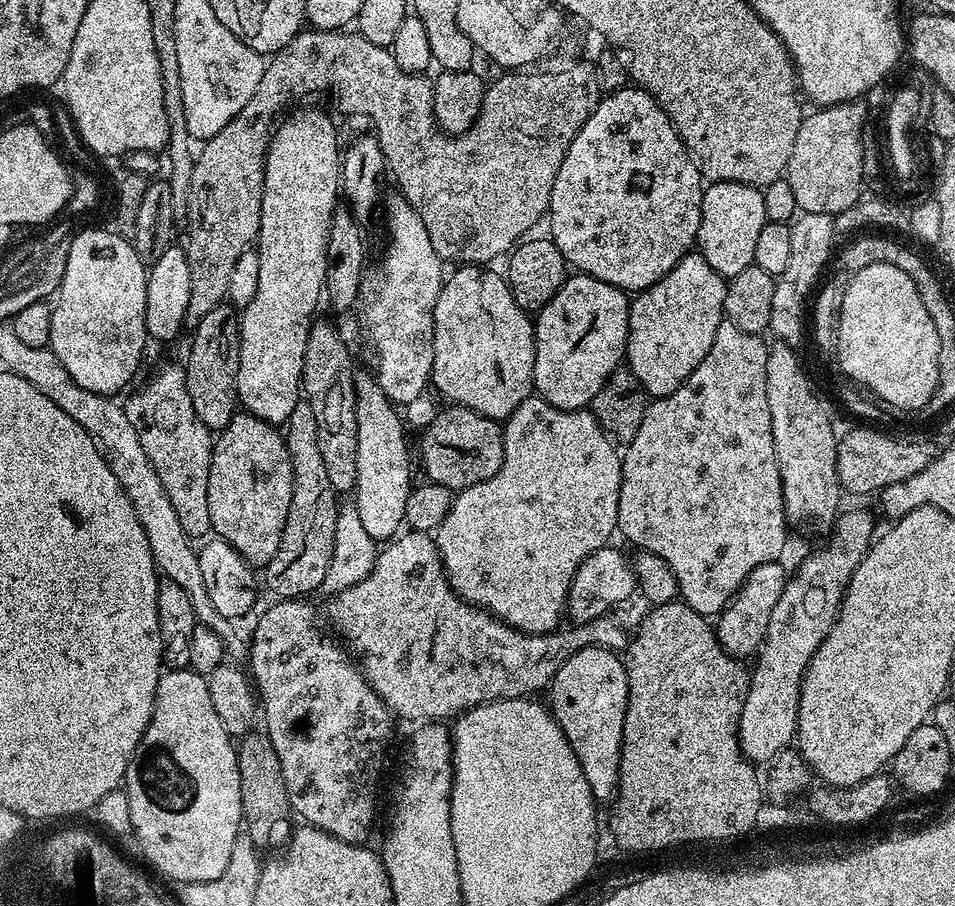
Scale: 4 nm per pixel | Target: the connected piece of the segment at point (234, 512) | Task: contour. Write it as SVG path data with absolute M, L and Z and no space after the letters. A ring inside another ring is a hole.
M237 415L231 421L233 424L221 431L210 506L215 535L221 536L249 569L264 570L284 537L292 475L283 435L260 416L243 415Z

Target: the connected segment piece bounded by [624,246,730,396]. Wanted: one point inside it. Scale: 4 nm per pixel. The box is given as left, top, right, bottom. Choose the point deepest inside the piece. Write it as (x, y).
(685, 305)

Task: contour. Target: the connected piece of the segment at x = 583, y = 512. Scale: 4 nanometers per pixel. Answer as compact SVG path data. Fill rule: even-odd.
M533 398L520 407L520 413L513 416L506 428L508 438L508 454L502 471L494 474L494 478L486 478L486 482L469 484L463 489L460 504L453 510L453 514L442 526L442 541L444 551L449 561L454 565L455 571L461 577L465 576L484 600L489 604L507 613L513 620L523 625L540 626L543 620L553 619L558 608L558 601L567 578L572 573L572 568L582 559L591 548L597 547L600 540L608 532L612 520L617 519L620 507L618 506L618 494L620 493L620 465L621 457L617 449L609 444L607 437L600 432L596 419L587 411L574 408L559 408L543 398Z

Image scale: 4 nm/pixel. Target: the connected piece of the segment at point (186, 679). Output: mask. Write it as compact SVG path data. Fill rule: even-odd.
M187 662L164 664L154 678L150 718L128 759L122 790L130 802L131 843L136 843L137 850L158 871L180 884L199 886L210 882L230 862L234 838L246 816L239 749L233 727L222 718L218 706L214 706L207 675Z

